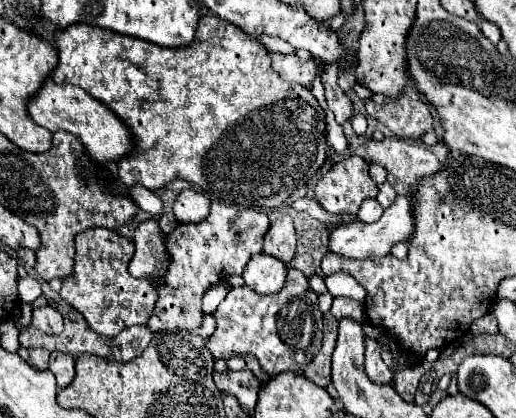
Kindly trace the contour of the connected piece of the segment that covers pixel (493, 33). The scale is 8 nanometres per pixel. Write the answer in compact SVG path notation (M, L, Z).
M482 21L482 23L480 23L480 31L484 33L486 39L492 41L492 45L498 45L498 41L500 41L500 29L498 29L494 23Z

